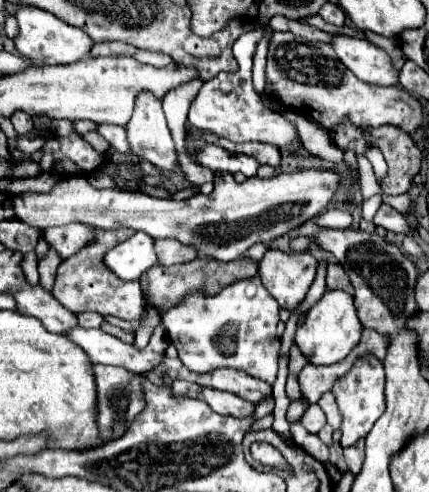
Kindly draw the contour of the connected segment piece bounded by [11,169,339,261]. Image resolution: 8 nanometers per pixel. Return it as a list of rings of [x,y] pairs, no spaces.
[[[317,169],[281,173],[271,179],[251,177],[241,185],[231,173],[217,173],[211,195],[193,195],[185,201],[173,201],[123,191],[119,187],[95,189],[87,177],[73,175],[63,177],[49,193],[21,193],[11,197],[11,207],[19,221],[39,227],[41,231],[67,223],[85,223],[99,229],[131,227],[153,235],[153,239],[179,239],[181,243],[193,245],[199,255],[233,261],[243,257],[251,245],[269,243],[323,213],[337,187],[337,173]]]

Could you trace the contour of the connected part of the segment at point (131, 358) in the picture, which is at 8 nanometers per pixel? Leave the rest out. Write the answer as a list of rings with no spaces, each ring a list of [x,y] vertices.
[[[159,325],[153,335],[151,335],[151,341],[145,349],[137,349],[133,345],[127,345],[123,343],[121,339],[105,333],[103,329],[83,329],[83,327],[77,327],[73,331],[67,333],[67,337],[77,343],[89,357],[93,363],[103,363],[103,365],[117,365],[117,367],[123,367],[127,371],[135,371],[137,375],[147,375],[149,371],[153,371],[157,367],[159,361],[163,361],[165,357],[165,349],[169,345],[169,337],[167,337],[167,329],[163,325]]]

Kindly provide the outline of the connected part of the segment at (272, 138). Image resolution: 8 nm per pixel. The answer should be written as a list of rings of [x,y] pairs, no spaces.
[[[263,25],[259,29],[249,31],[247,35],[241,35],[232,47],[239,71],[237,73],[219,73],[215,79],[205,81],[199,95],[193,99],[189,109],[189,123],[203,131],[213,131],[219,137],[225,137],[233,143],[247,143],[247,141],[259,141],[279,147],[281,151],[287,151],[289,155],[297,155],[301,147],[299,133],[295,125],[285,119],[281,113],[269,109],[261,95],[251,85],[251,65],[253,65],[253,53],[257,41],[263,37]]]

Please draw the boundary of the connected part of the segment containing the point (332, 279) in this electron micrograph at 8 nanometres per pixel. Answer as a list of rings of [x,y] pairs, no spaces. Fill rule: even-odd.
[[[333,263],[327,267],[327,287],[329,289],[343,289],[353,295],[351,279],[345,275],[345,271],[339,267],[339,263]]]

